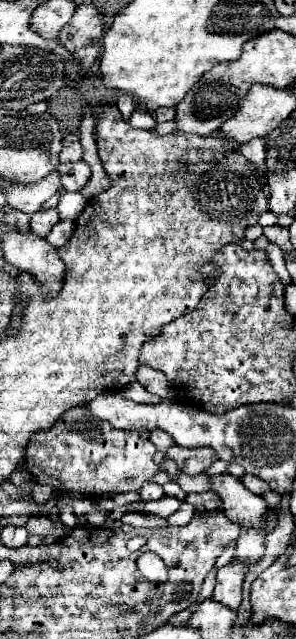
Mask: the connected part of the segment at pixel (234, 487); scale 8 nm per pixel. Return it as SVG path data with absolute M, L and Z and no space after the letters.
M226 473L212 477L212 489L224 503L224 515L242 527L266 527L268 505L260 495L250 493L240 479Z

